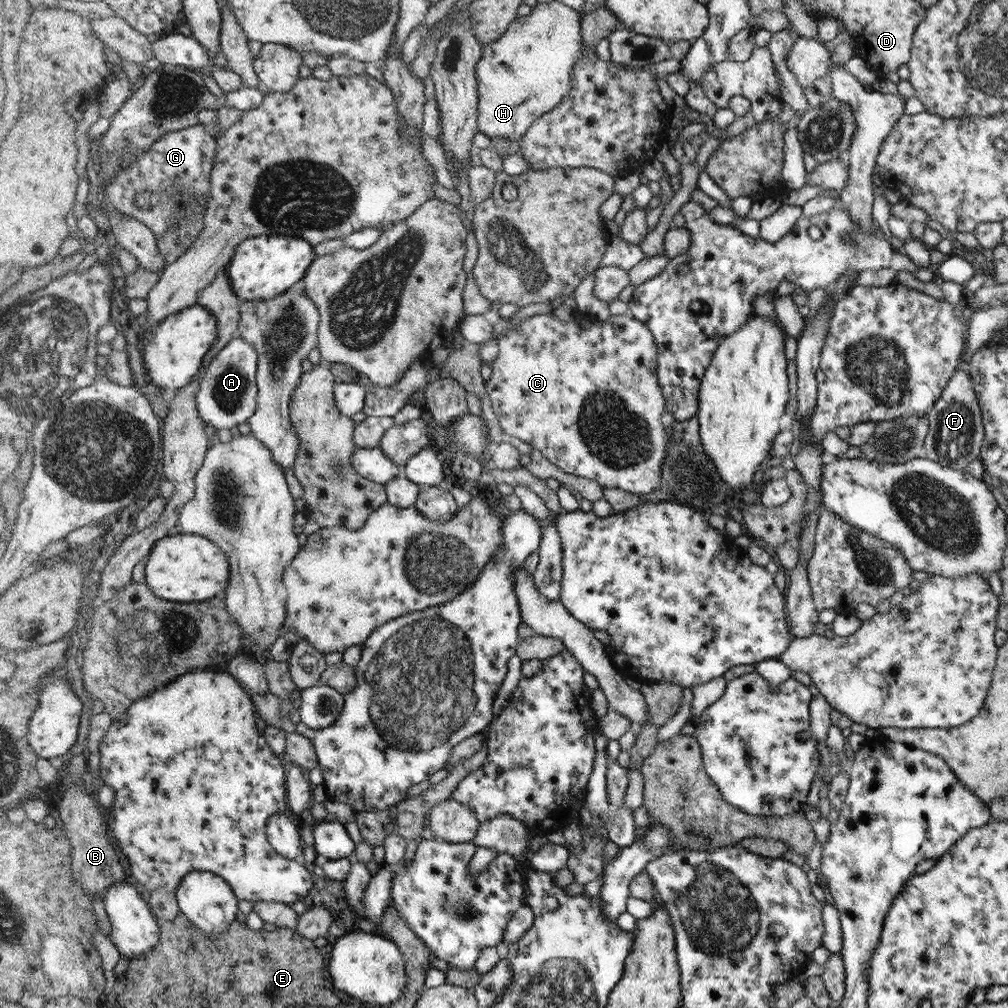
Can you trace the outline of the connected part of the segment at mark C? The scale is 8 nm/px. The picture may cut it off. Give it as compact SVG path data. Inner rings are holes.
M553 313L536 315L519 320L515 326L509 328L507 334L497 341L499 346L498 356L491 363L491 379L485 382L487 396L491 400L494 414L498 418L500 428L510 436L516 436L520 440L527 441L534 449L542 452L542 455L557 468L567 474L574 474L592 481L600 487L618 488L628 493L650 494L660 486L660 470L666 457L666 445L668 445L668 434L662 424L662 414L664 414L664 397L660 392L658 384L656 356L659 356L658 342L655 335L643 322L634 318L631 314L610 315L608 321L595 321L585 313L578 313L578 318L573 318L568 322L561 322L553 316Z

